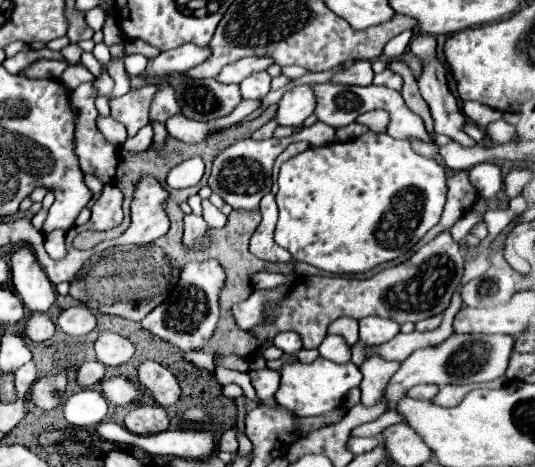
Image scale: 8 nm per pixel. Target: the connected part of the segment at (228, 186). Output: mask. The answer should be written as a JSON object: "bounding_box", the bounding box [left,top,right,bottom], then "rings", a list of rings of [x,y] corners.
{"bounding_box":[208,138,282,210],"rings":[[[270,138],[270,140],[238,140],[226,150],[222,150],[212,164],[212,174],[208,178],[208,186],[212,192],[220,194],[224,202],[228,202],[232,208],[240,210],[256,210],[262,196],[270,192],[272,186],[272,164],[276,156],[282,152],[282,138]]]}

